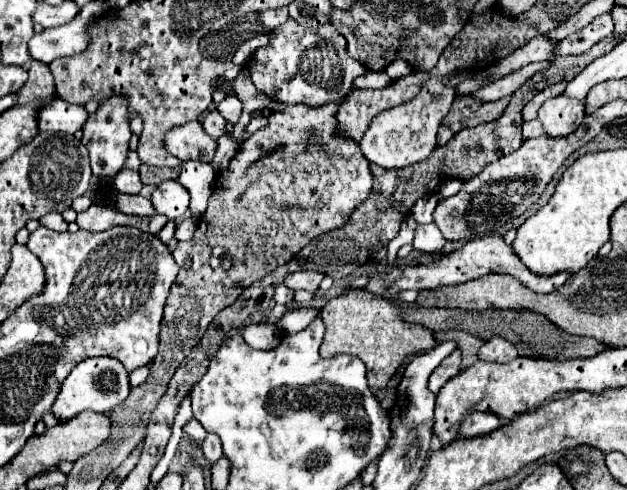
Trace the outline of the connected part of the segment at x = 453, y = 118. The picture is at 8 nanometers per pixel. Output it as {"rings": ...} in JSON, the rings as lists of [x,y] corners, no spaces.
{"rings":[[[458,94],[448,116],[444,118],[444,124],[448,128],[452,128],[452,132],[460,132],[460,130],[470,128],[470,126],[494,122],[502,116],[508,102],[510,102],[510,98],[482,102],[482,100],[476,100],[474,96],[460,96]]]}

